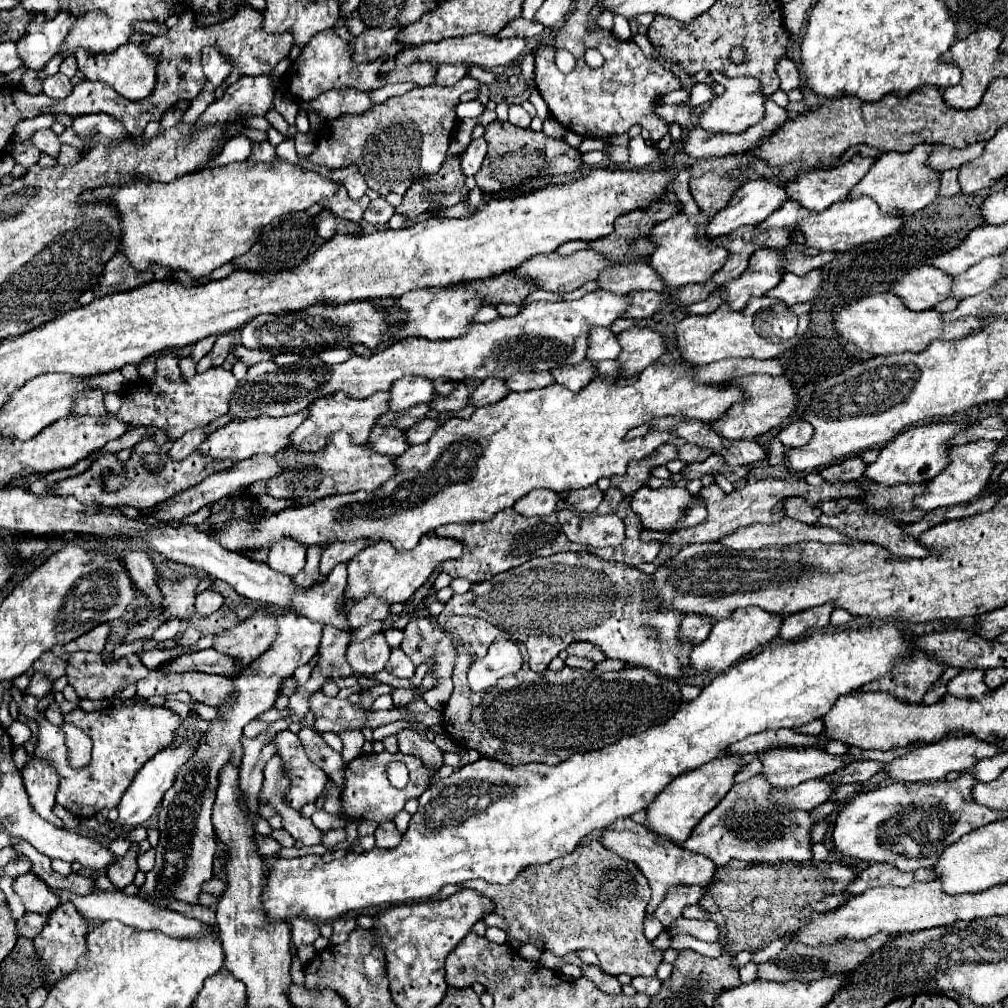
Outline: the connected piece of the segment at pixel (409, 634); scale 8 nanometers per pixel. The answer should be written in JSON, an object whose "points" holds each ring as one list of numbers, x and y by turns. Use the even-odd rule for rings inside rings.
{"points":[[564,552,548,558,534,558,518,568,494,576,492,580,474,584,466,594,454,594,436,621,412,618,404,628,400,648,414,666,428,662,428,672,436,672,436,686,438,680,452,676,451,669,456,658,446,658,446,636,434,630,452,614,466,614,484,618,518,636,518,642,528,648,528,664,534,672,544,672,552,658,556,658,568,644,588,640,596,644,606,658,618,658,632,666,648,668,664,678,680,680,684,676,684,668,690,666,688,656,692,652,690,644,676,638,684,614,676,610,654,610,660,604,644,592,646,578,648,574,632,566,600,562,600,558,586,552],[646,626,654,628,656,634,648,634]]}

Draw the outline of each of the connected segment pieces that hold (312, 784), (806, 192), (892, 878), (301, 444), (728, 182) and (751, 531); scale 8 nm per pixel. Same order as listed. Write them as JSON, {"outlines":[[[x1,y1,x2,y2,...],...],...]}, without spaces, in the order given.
{"outlines":[[[286,730,276,734,274,740,278,744,278,754,284,760,284,766,292,782,292,788,288,790,286,800,294,810,302,810,304,804,316,802,316,798,322,794,328,782,328,776,316,764,310,762,296,734]],[[854,156,842,166,830,170,810,170,800,174,796,182,786,184,792,200,810,212,822,212,834,202,846,200,852,186,856,186,872,166,872,158]],[[872,864,864,872,856,876,852,884,846,886,846,894,862,894,866,888,874,886,910,886,916,880,928,880,932,878,930,870,918,870,918,872,900,872,894,866,888,864]],[[342,392,318,398,308,408,308,418,298,426,298,430,292,432,292,438,290,438,288,446,296,448,296,450,310,450,310,452,314,452,314,450,320,450,326,444,328,436,338,432,338,430,348,432,352,442,364,444,368,440,368,436,370,436,370,430,374,428,376,418,380,414,384,414,386,410,388,410,388,392,376,392,374,396,370,396,366,400,352,400,346,394,342,394]],[[706,172,700,178,690,178,690,194,696,200,698,208,708,216,714,216,718,210,726,206,730,196,736,192,738,186,744,184,742,180,732,180,730,174,720,176,718,172]],[[782,518,782,522,778,524,744,526,724,536,720,542,734,550,758,550,762,546,784,548,784,546,794,546,794,544,810,542,810,540,834,544,834,542,844,542,846,538,838,530,832,530,826,526,810,526,794,518]]]}

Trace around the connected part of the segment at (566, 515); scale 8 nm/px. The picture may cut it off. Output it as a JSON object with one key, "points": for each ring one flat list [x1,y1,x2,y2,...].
{"points":[[570,510,558,512,558,522,570,542,604,548,624,540,624,524,614,513,600,516,578,516]]}

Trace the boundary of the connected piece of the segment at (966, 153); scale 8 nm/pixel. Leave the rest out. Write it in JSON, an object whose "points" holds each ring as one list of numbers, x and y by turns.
{"points":[[984,142,970,144,962,150,954,150,954,148,948,148,948,146,946,148,934,146,932,154,926,160,926,166,936,170,936,172,944,172,944,170,950,170,950,168,960,168,964,162,974,160,978,154,982,154,982,148,984,148]]}

